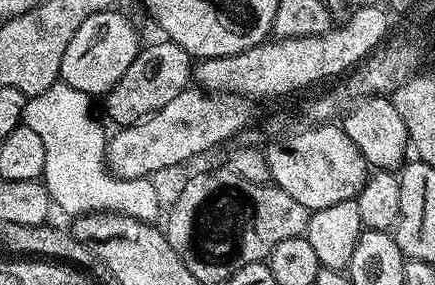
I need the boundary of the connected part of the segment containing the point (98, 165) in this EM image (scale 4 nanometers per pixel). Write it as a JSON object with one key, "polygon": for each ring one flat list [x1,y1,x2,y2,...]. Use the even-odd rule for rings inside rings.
{"polygon":[[56,82,41,94,30,97,23,108,23,124,36,132,45,145,45,170,41,182,46,186,54,207,64,213,73,211,76,216,86,216,89,212,120,212,123,216,132,216,137,220,155,222,161,216,161,199,159,192,151,185,150,179,122,180,112,174,107,167,107,142,109,132,95,121,91,113,92,97,81,90,73,90,73,86]]}

